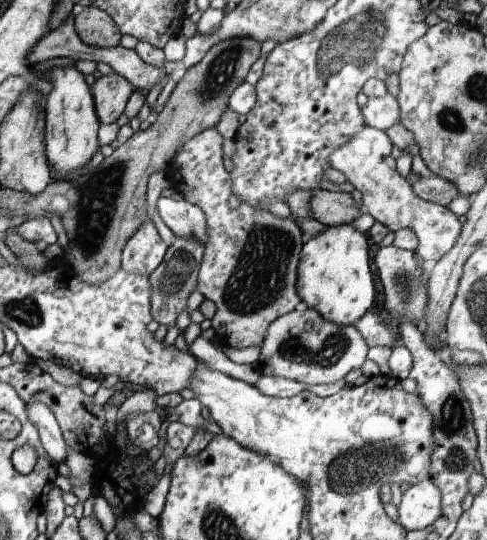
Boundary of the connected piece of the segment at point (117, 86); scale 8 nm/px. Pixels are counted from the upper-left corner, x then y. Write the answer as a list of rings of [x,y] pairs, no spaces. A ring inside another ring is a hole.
[[[115,72],[108,73],[90,86],[95,111],[101,124],[115,123],[123,115],[135,88]]]

